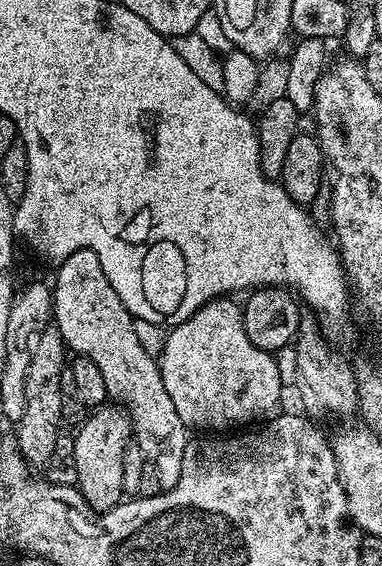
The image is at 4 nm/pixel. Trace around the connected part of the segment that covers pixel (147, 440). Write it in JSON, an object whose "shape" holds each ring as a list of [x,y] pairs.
{"shape":[[[74,251],[74,255],[59,262],[57,269],[60,270],[56,273],[56,285],[54,284],[52,289],[54,327],[73,354],[90,359],[90,363],[95,363],[98,371],[102,371],[102,379],[106,383],[109,398],[123,406],[128,418],[132,420],[134,444],[143,451],[145,462],[153,465],[158,471],[161,490],[172,489],[174,483],[178,483],[178,475],[182,475],[182,459],[186,455],[190,430],[182,423],[182,419],[178,419],[178,411],[174,411],[174,402],[171,401],[170,395],[166,395],[166,383],[162,383],[157,358],[146,355],[142,343],[138,343],[132,322],[133,316],[122,303],[122,299],[118,299],[118,291],[110,287],[110,279],[106,279],[106,271],[102,271],[102,263],[98,263],[98,255],[94,255],[94,251]]]}

